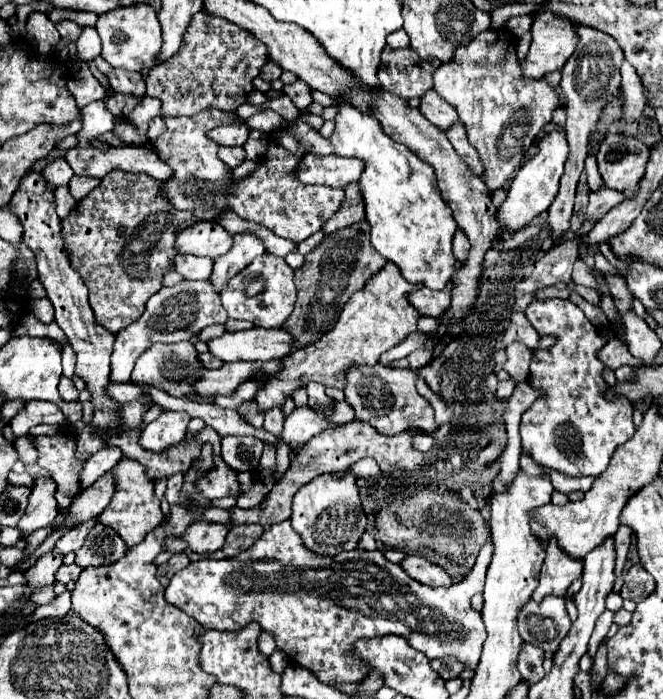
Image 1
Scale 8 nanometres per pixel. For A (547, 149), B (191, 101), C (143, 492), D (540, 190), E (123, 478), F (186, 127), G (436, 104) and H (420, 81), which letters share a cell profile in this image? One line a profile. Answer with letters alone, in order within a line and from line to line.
A D
B
C E
F
G
H

